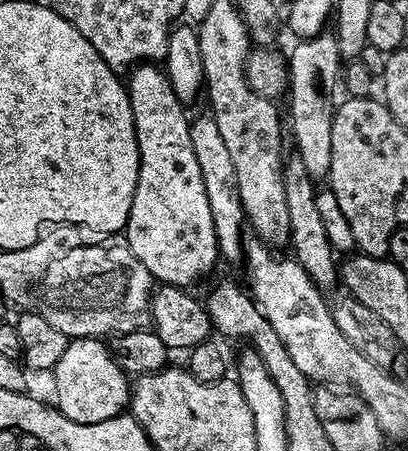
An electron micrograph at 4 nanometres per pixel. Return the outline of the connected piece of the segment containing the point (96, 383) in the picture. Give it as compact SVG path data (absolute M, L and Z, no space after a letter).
M73 337L58 359L55 408L66 419L83 425L102 423L121 416L130 405L130 377L112 356L112 350L99 337Z

